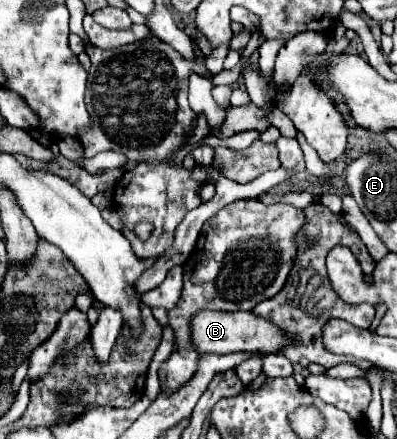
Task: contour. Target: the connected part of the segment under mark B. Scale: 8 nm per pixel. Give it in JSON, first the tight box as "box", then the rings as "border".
{"box":[191,311,289,353],"border":[[[197,311],[191,321],[191,343],[197,353],[235,353],[235,351],[261,351],[261,353],[279,353],[289,339],[267,319],[255,317],[251,311]]]}

